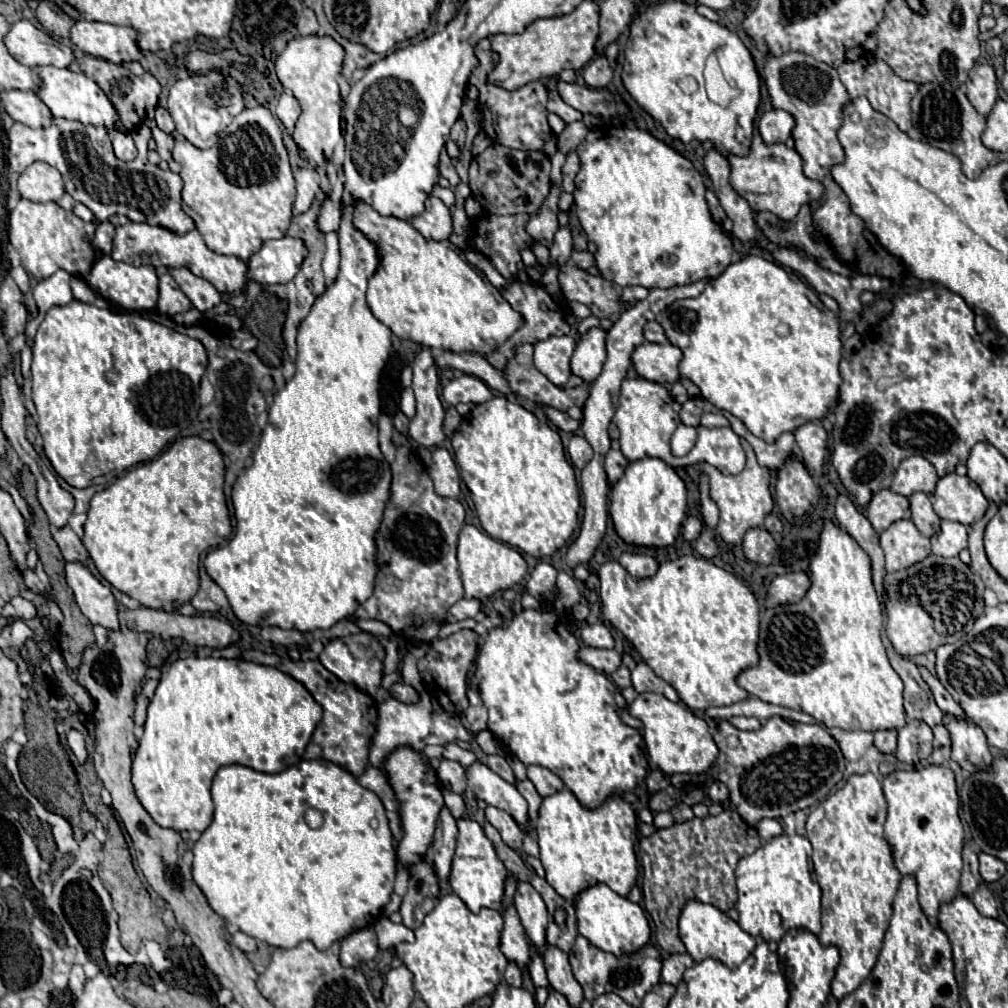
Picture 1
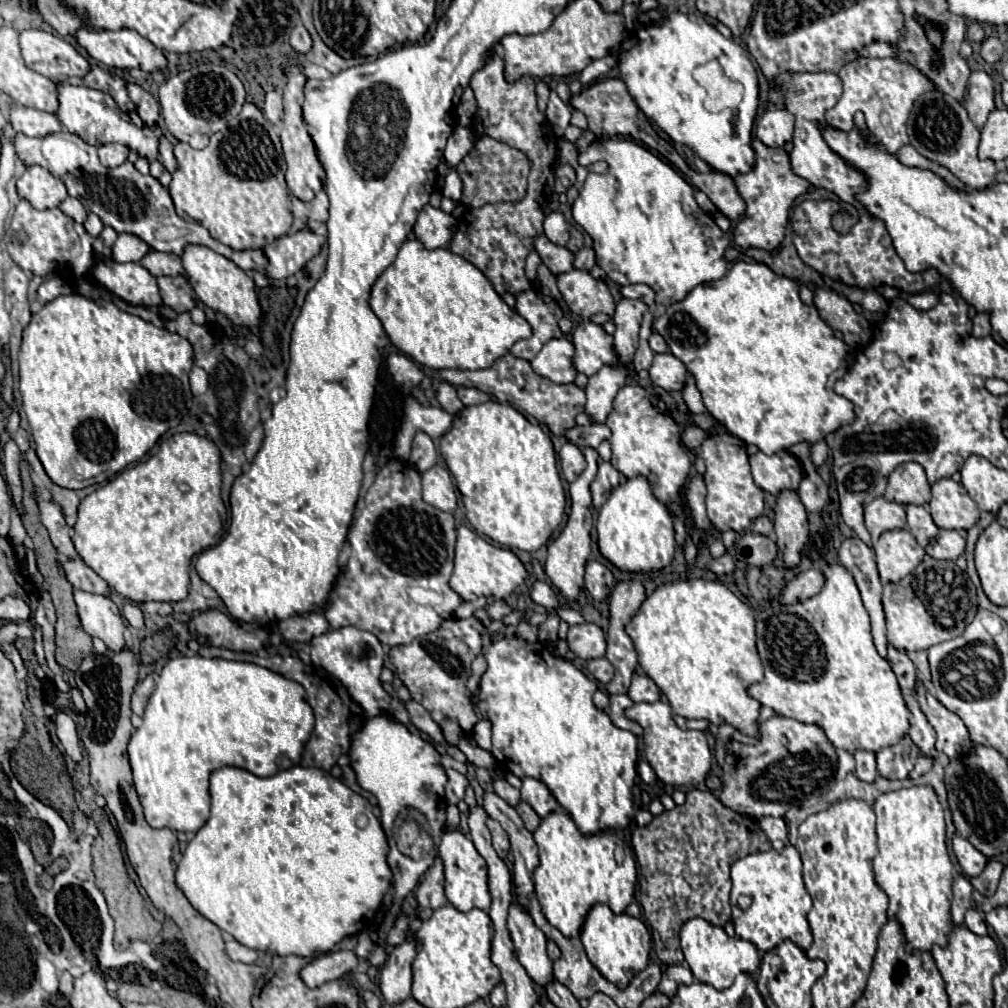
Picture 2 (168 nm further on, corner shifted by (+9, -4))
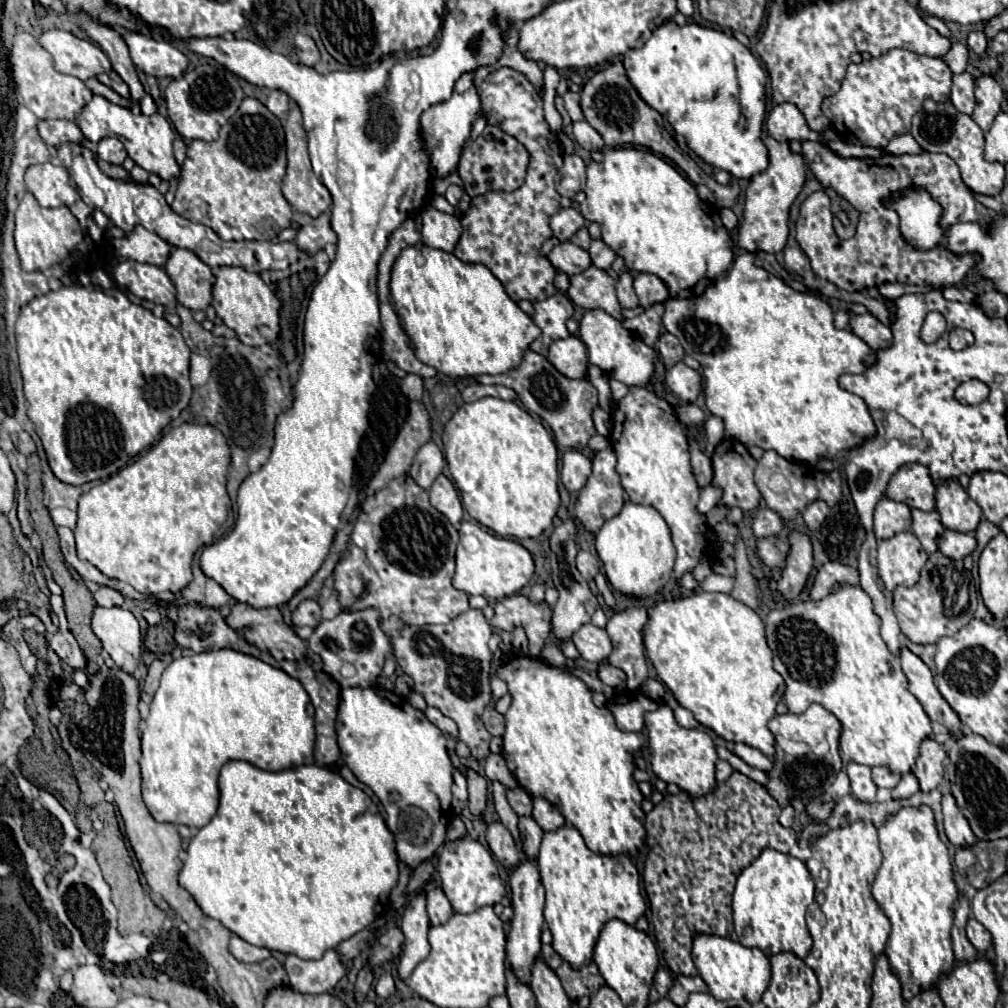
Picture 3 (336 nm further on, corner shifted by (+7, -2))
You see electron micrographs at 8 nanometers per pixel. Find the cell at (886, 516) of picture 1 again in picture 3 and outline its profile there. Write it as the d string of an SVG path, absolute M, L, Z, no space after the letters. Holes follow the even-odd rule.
M882 497L874 511L874 533L876 539L890 539L896 533L908 531L912 525L910 507L888 497Z

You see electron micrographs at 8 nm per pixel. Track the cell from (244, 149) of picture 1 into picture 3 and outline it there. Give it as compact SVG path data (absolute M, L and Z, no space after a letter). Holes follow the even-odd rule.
M246 97L212 143L192 141L176 189L172 211L212 227L226 241L272 241L292 223L292 207L280 187L286 171L286 145L280 119L258 99Z

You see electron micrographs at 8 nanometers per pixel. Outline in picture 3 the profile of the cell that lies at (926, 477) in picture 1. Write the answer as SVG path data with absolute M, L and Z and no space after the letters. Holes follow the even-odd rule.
M912 463L902 467L892 475L886 497L892 501L902 501L908 507L916 507L922 511L934 509L934 485L924 465Z

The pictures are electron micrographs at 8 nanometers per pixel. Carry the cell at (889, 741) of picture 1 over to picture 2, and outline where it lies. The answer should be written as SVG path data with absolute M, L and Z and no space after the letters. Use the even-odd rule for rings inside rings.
M858 751L854 753L856 757L856 775L862 781L874 781L878 771L876 771L876 755L874 753L866 753L866 751Z

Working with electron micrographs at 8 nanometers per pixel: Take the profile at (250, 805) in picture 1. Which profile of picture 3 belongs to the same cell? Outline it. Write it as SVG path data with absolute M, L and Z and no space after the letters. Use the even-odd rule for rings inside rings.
M228 761L220 771L220 807L218 813L212 817L208 825L204 825L196 837L190 841L186 851L186 861L180 871L180 885L196 899L200 909L212 917L218 919L224 927L228 927L232 933L242 937L244 941L256 945L274 949L280 953L294 953L302 959L320 959L324 951L334 949L338 943L346 941L348 937L356 935L358 931L366 929L370 923L374 923L380 915L384 915L390 907L390 889L398 883L398 855L396 855L396 843L394 835L386 827L384 817L380 815L378 807L372 803L372 799L358 787L352 787L346 783L338 773L328 771L326 767L318 765L300 765L294 769L284 771L264 771L248 761Z

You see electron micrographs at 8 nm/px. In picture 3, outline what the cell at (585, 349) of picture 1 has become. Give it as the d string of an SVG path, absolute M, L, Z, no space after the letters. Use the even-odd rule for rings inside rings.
M592 309L586 311L580 321L580 339L588 347L588 359L592 365L598 365L604 373L608 373L612 379L618 379L626 383L628 387L644 387L654 377L654 359L656 351L648 347L642 339L634 339L632 331L624 329L618 319L608 315L606 311Z

